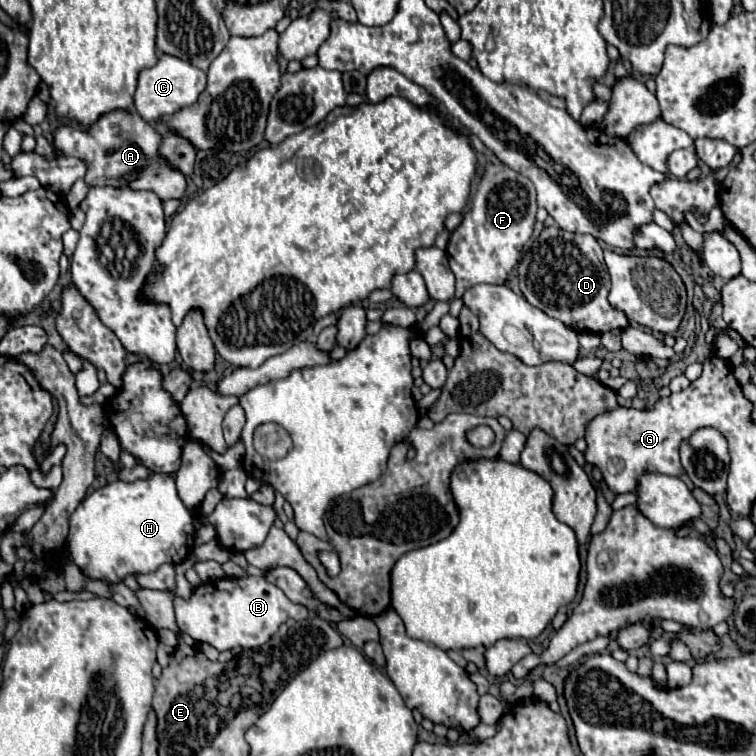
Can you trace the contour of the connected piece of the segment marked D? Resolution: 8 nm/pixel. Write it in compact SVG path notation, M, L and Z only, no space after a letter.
M545 227L519 263L519 287L525 299L553 319L563 321L577 333L605 333L625 329L625 313L613 309L607 301L609 273L603 261L603 249L593 235L577 235L559 227Z

